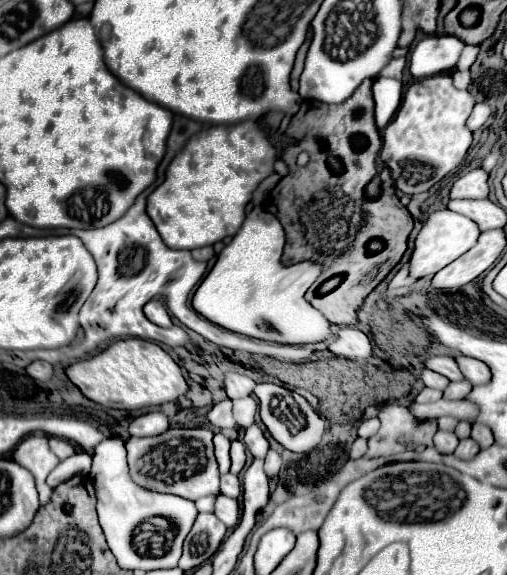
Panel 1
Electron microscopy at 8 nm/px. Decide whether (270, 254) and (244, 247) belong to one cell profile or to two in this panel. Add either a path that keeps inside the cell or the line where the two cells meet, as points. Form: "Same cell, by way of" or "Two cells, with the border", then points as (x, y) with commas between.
Same cell, by way of (256, 258)

